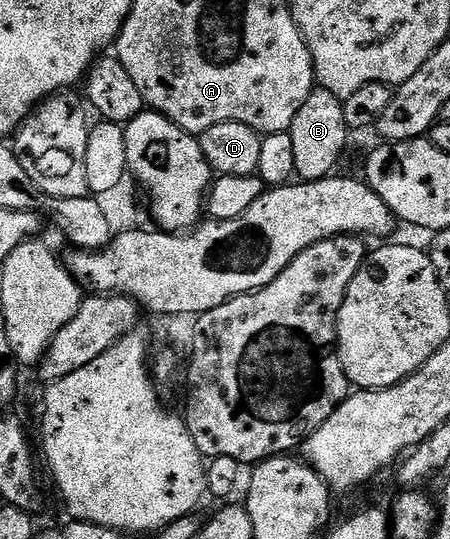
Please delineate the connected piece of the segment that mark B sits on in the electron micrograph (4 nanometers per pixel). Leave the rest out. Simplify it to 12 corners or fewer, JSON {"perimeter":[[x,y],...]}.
{"perimeter":[[316,89],[293,117],[300,180],[326,179],[343,159],[343,100]]}

